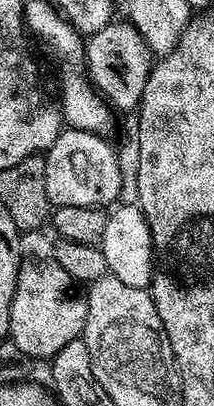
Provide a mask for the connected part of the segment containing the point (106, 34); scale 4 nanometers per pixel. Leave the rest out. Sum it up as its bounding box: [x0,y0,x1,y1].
[85,21,153,112]

